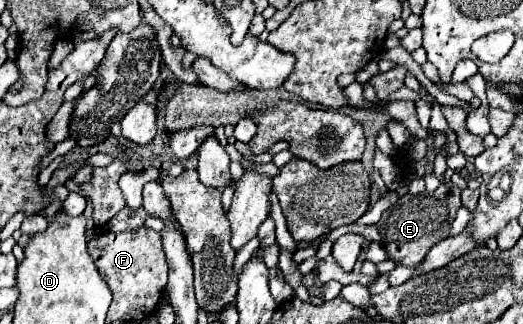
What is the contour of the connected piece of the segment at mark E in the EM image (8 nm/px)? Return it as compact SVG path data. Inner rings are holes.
M451 182L441 184L435 192L425 191L421 194L409 192L401 196L399 202L385 210L381 220L377 222L377 230L383 236L383 248L387 250L389 258L399 262L401 266L417 266L427 256L431 246L449 234L451 222L461 206L461 190Z

